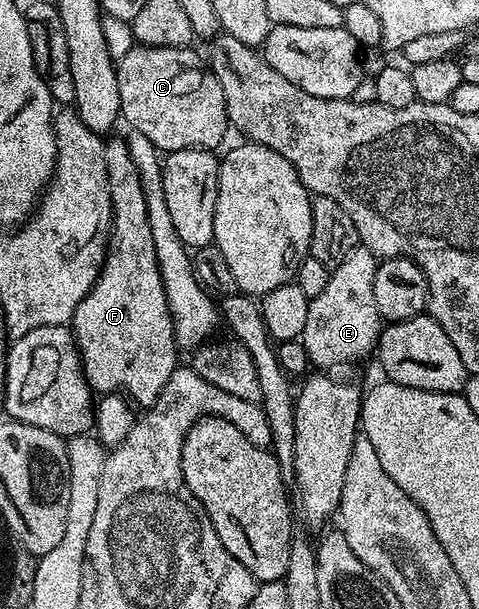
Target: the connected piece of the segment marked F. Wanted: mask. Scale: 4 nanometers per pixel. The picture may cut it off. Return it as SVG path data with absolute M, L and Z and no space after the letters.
M109 136L104 141L106 183L112 204L112 236L108 242L108 255L104 258L104 266L100 268L94 287L74 311L70 328L76 339L76 350L80 352L80 361L84 364L84 378L87 379L88 386L97 394L123 394L133 406L147 407L155 403L166 387L170 375L178 368L178 346L150 222L147 219L142 180L125 138L116 136Z

